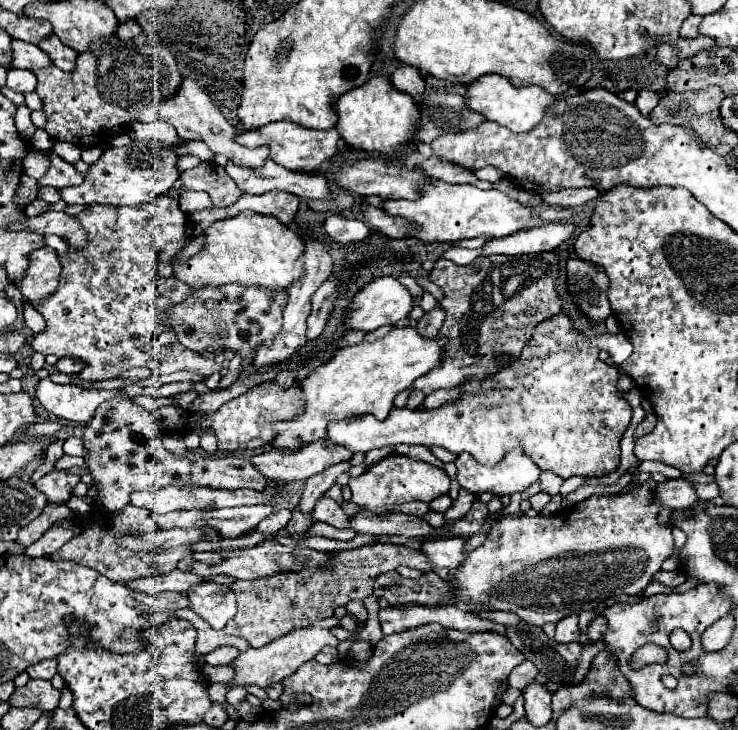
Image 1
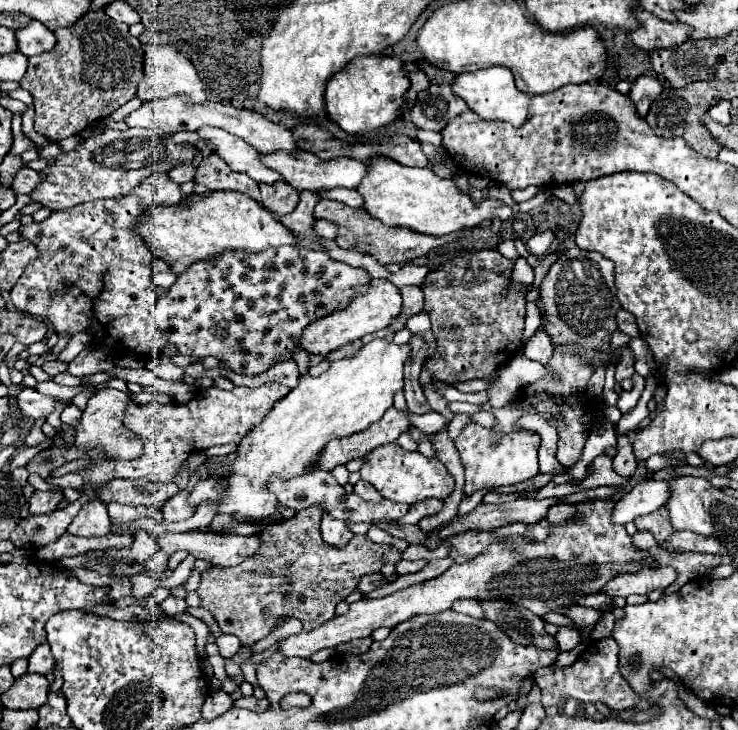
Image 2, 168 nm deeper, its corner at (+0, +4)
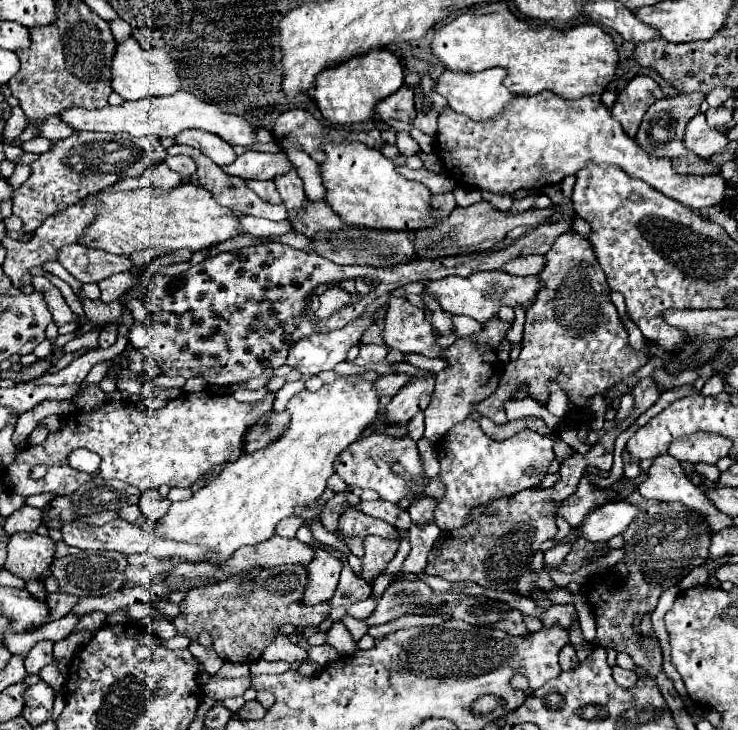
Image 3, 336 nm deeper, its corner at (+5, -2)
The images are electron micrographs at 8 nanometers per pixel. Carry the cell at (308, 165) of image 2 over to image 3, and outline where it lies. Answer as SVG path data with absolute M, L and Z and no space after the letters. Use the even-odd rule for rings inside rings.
M245 151L239 155L231 165L223 167L229 175L237 175L243 179L275 179L293 169L285 151L277 153L259 153L259 151Z

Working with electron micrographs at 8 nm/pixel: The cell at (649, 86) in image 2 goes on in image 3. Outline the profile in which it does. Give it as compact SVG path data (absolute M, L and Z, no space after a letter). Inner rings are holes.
M637 75L627 83L627 87L619 93L615 105L611 107L613 117L623 125L625 133L635 137L641 119L651 103L661 99L661 87L647 75Z

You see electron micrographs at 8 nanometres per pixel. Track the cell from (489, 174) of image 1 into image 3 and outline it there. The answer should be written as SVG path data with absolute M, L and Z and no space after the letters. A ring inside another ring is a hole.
M397 133L397 149L405 155L411 155L411 153L417 153L419 151L419 145L409 137L409 133Z

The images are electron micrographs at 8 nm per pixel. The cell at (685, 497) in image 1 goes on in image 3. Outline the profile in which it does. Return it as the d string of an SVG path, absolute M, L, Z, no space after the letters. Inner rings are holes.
M615 499L601 505L597 511L589 513L581 525L579 535L587 541L609 541L611 537L623 533L627 525L639 515L639 507L625 499Z

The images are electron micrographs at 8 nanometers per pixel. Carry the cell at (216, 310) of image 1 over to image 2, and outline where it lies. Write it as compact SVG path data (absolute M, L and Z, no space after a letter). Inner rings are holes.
M286 245L286 247L278 247L278 249L266 249L262 253L244 253L244 251L226 251L224 255L220 255L218 259L208 259L208 261L200 261L194 263L192 267L188 267L182 275L178 275L176 283L162 295L156 297L156 303L152 305L150 313L152 319L156 321L156 327L168 337L168 341L182 353L182 355L192 355L198 359L206 359L206 357L216 357L218 361L224 361L234 373L244 373L244 375L258 375L264 373L268 367L272 367L276 361L280 361L284 355L288 355L300 341L300 335L304 331L304 327L308 327L312 321L322 319L326 315L330 315L332 311L342 311L350 305L350 301L358 295L364 295L368 291L372 283L372 277L366 269L362 267L350 267L346 263L338 263L334 259L330 259L324 251L312 251L312 249L304 249L304 247L296 247L296 245Z

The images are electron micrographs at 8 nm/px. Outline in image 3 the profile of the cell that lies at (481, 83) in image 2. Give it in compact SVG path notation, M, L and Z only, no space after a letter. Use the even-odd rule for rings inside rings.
M493 67L481 73L443 71L435 85L435 91L447 99L453 111L467 115L473 121L491 121L495 117L501 117L513 99L513 93L503 85L503 77L505 77L505 71L501 67Z

